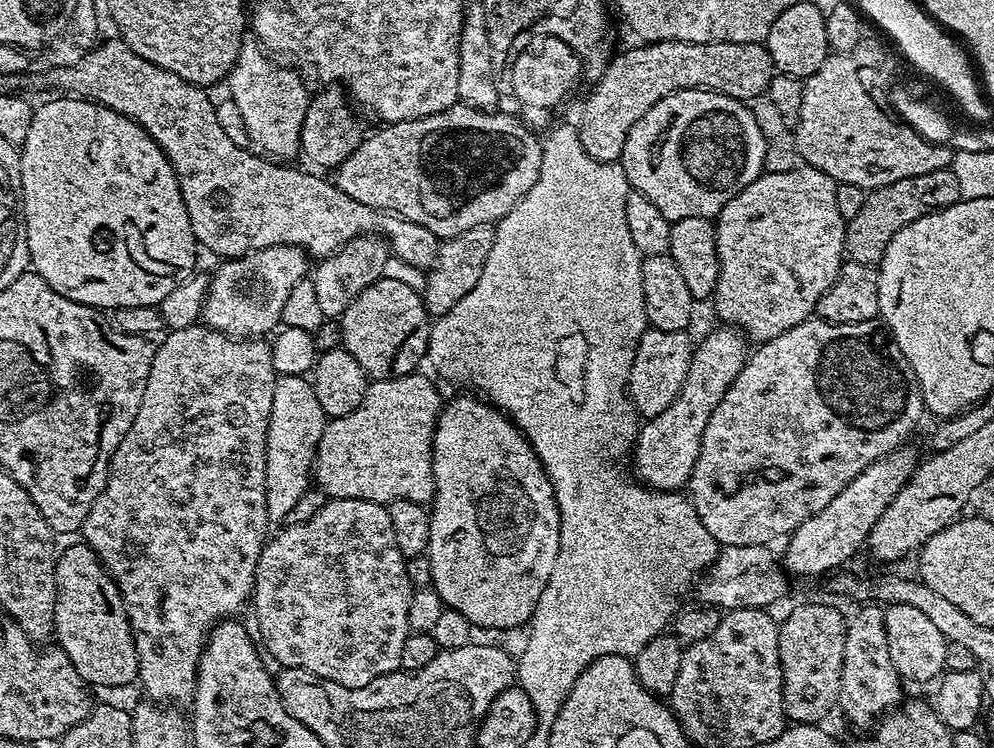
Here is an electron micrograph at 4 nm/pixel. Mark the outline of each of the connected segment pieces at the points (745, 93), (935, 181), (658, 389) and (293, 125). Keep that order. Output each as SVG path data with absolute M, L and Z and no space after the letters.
M654 40L637 45L637 48L628 48L625 52L617 51L609 59L602 78L591 85L592 93L584 100L584 109L578 119L578 131L584 149L595 160L619 161L620 155L624 153L626 134L630 134L630 126L634 126L634 122L638 122L638 118L642 118L642 114L654 106L654 102L666 98L671 92L704 88L707 92L721 92L735 100L747 102L765 95L774 75L772 59L763 43Z
M951 168L930 170L930 174L914 174L914 178L898 178L898 182L871 189L864 197L862 210L858 210L858 214L847 221L844 230L847 259L879 265L880 259L886 254L886 246L890 246L890 238L894 238L894 234L898 234L902 226L910 226L910 222L946 206L954 206L960 199L962 197L958 190L958 178Z
M651 326L644 329L628 375L628 397L641 417L651 418L662 414L662 410L666 410L666 406L670 406L670 402L674 402L682 390L694 347L694 340L688 335L687 331L667 332Z
M245 39L243 50L226 77L226 85L228 84L228 92L236 103L238 115L248 116L251 112L256 112L256 121L248 128L249 138L257 144L255 147L264 154L281 152L284 156L292 156L301 151L300 135L310 91L294 69L279 68L275 62L277 63L255 39Z

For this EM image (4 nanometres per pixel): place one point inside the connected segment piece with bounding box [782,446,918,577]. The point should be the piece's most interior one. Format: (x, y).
(825, 542)

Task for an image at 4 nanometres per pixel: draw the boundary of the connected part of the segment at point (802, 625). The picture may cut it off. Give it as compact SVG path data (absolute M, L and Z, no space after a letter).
M800 604L778 624L778 654L784 683L784 715L798 724L820 724L828 707L840 698L842 658L846 650L848 620L828 604Z

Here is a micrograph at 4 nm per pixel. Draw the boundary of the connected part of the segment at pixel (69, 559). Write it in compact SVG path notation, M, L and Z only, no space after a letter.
M83 542L72 544L59 553L56 562L56 626L54 629L58 646L74 662L78 674L89 686L100 688L120 688L137 679L140 663L136 657L136 643L132 637L132 627L128 621L128 611L116 580L104 568L104 563L96 557L94 550Z

